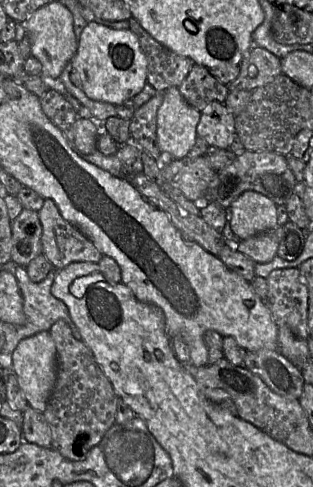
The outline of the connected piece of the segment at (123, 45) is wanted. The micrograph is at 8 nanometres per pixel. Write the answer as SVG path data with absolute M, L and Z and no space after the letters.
M88 22L80 35L71 63L78 74L80 88L88 98L94 101L119 105L140 93L147 83L147 58L137 36L129 29L118 30L96 22Z

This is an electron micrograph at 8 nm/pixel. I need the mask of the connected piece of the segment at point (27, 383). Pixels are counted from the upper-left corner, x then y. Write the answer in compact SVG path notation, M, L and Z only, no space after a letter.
M47 331L23 339L12 356L13 372L31 408L44 413L57 378L57 349Z

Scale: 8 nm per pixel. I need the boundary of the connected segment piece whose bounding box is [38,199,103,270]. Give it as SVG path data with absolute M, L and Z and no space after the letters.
M45 199L38 213L43 229L43 255L56 270L74 262L98 263L103 257L91 240L62 217L53 200Z

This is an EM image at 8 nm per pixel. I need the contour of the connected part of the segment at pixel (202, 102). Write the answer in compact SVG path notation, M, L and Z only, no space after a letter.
M194 64L178 86L183 98L189 105L202 111L210 102L224 103L229 93L229 88L216 79L208 68Z

